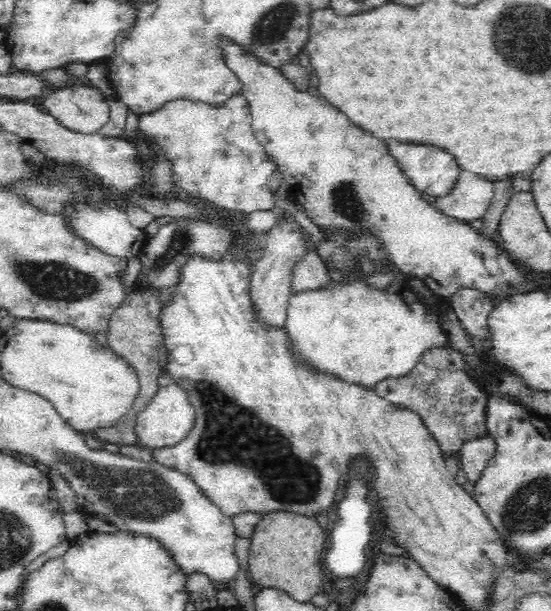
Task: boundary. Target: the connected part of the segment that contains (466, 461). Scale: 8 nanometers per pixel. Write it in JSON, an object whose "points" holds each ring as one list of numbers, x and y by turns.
{"points":[[490,434,484,437,468,440,459,449,460,465,462,465,467,480,476,483,482,471,488,465,496,449,496,442]]}

